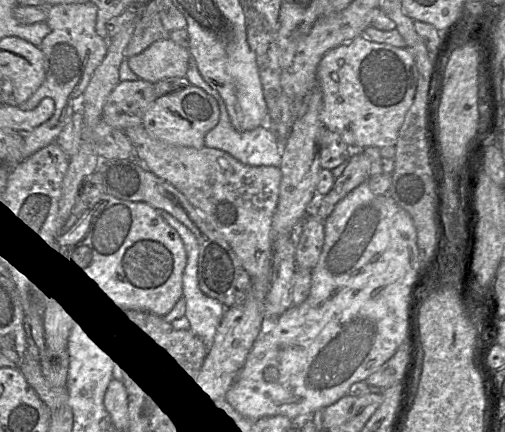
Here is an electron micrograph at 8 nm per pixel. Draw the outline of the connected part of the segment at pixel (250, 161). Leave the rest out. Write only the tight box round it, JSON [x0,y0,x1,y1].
[186,58,282,167]

